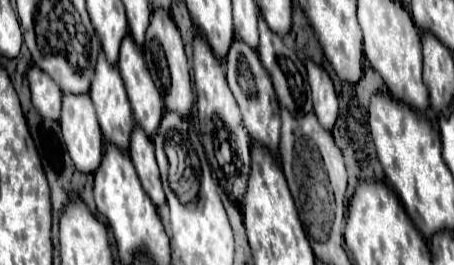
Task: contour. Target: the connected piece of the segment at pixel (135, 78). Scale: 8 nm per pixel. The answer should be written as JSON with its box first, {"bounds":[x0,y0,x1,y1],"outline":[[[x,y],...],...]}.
{"bounds":[118,35,164,139],"outline":[[[126,35],[124,43],[120,45],[118,71],[122,75],[136,125],[140,125],[144,133],[152,139],[164,115],[164,103],[162,103],[162,95],[158,93],[146,69],[142,51],[140,47],[136,47],[136,43],[132,43],[130,35]]]}

